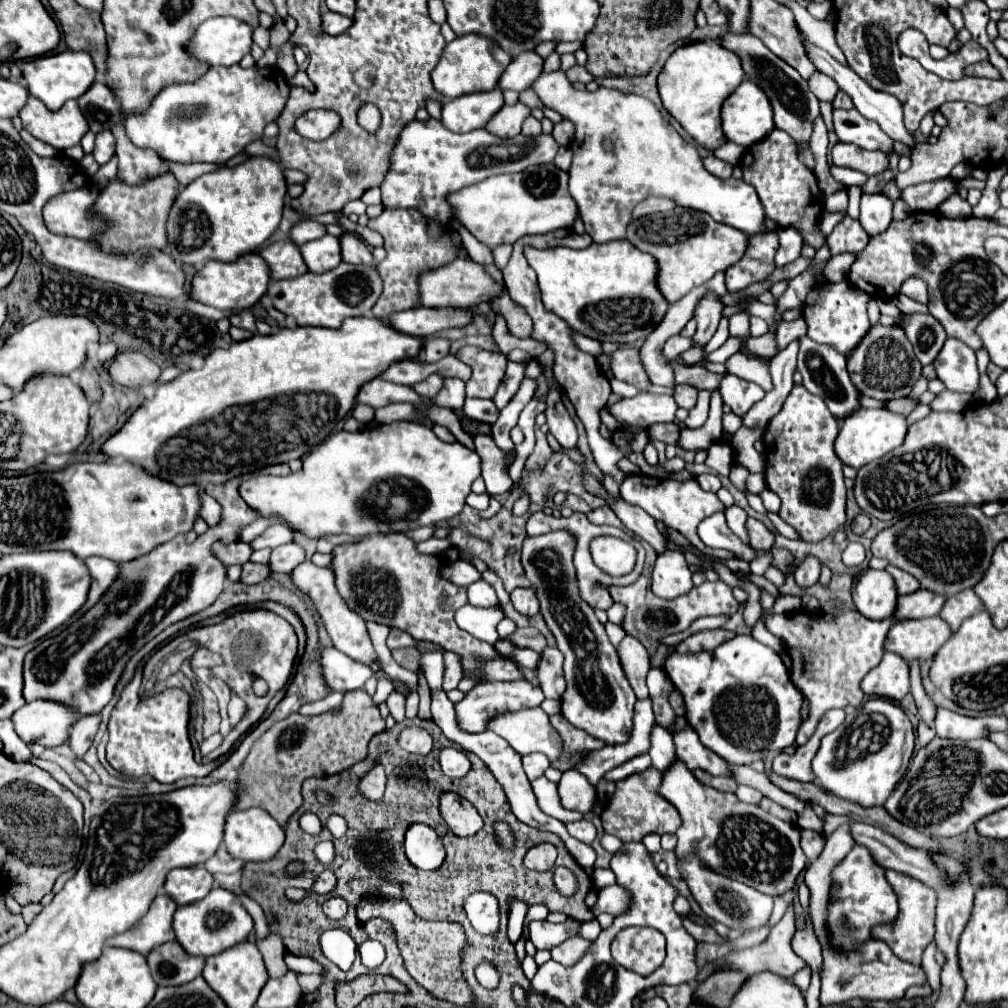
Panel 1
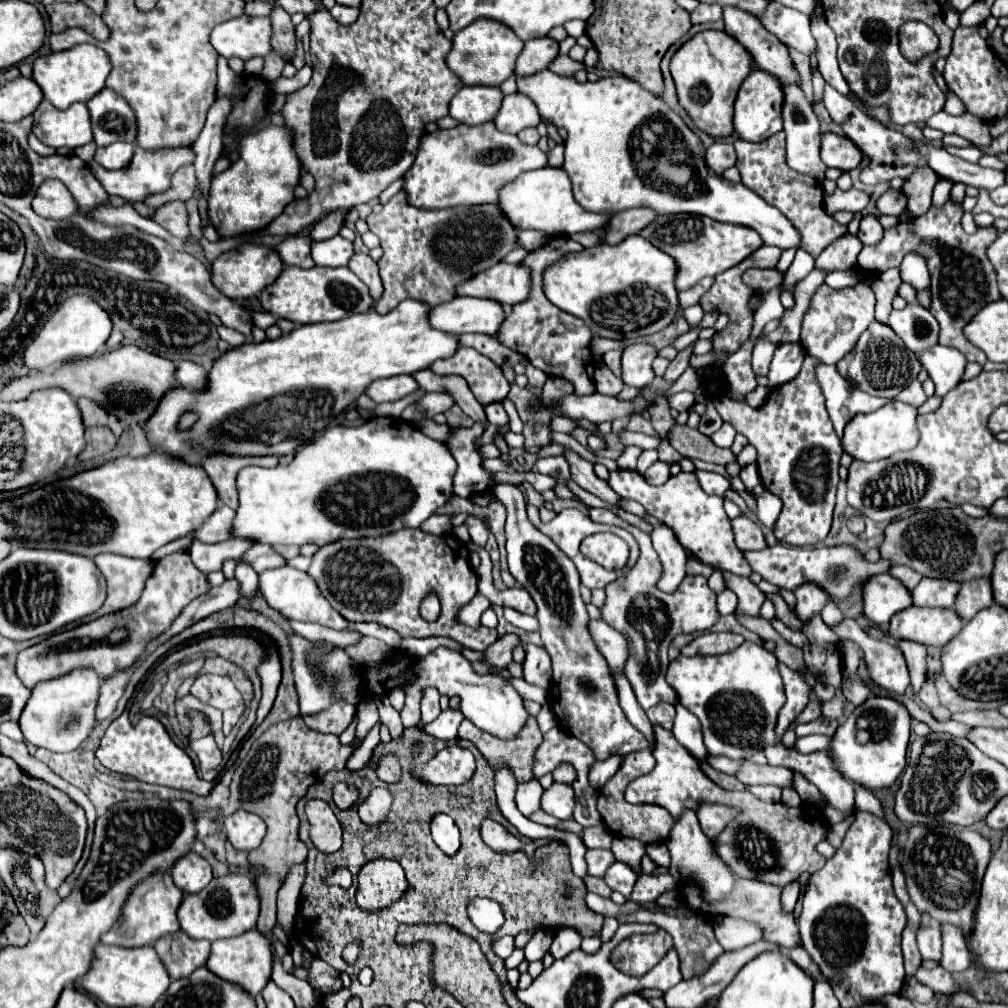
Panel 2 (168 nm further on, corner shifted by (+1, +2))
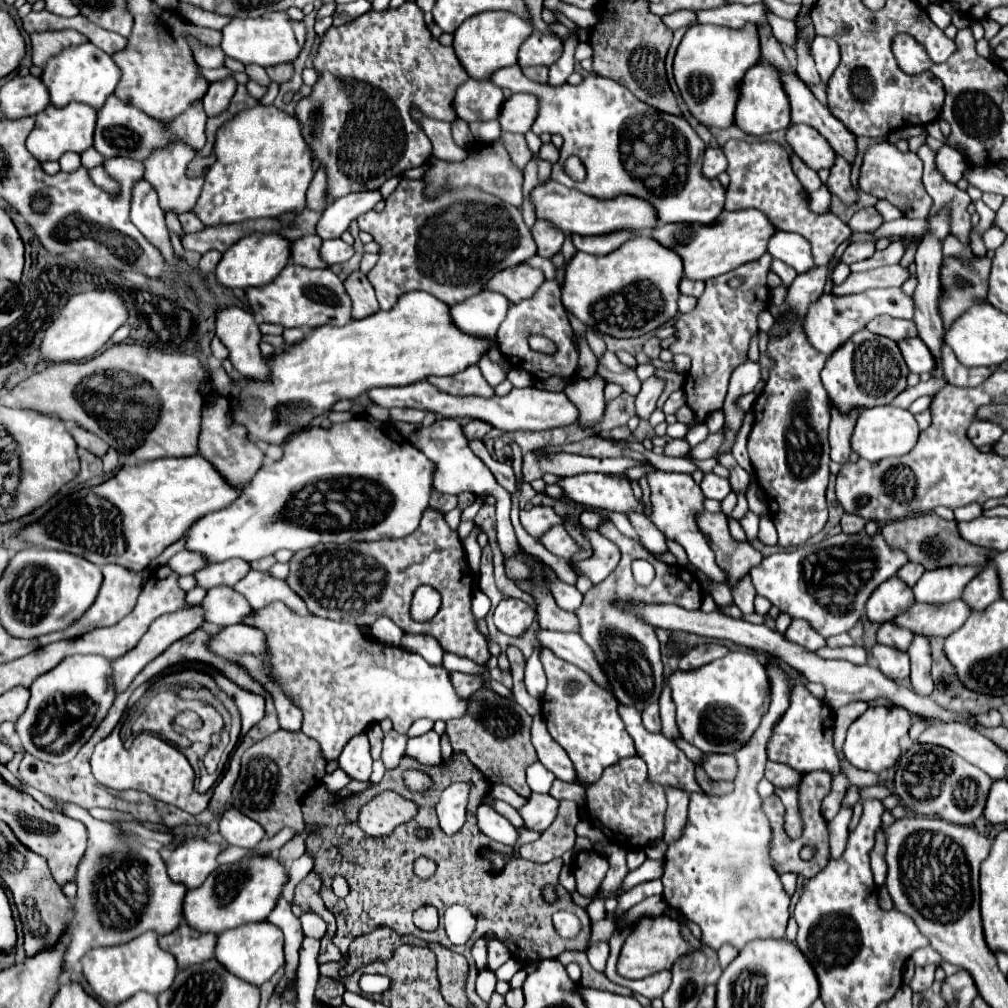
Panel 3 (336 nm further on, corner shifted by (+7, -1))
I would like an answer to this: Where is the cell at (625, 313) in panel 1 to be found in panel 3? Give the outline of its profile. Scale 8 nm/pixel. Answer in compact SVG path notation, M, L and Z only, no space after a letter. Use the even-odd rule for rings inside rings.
M636 236L626 240L618 250L606 254L606 256L592 256L586 252L578 252L566 266L566 280L562 286L562 304L568 312L572 312L576 318L580 318L586 326L594 326L596 332L614 336L614 338L636 338L644 336L658 326L664 326L674 316L678 316L678 284L682 278L682 258L676 252L670 252L670 248L658 244L652 236Z

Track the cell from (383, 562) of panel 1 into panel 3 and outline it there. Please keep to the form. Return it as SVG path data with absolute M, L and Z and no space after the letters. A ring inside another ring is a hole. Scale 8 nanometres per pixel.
M426 508L420 526L406 538L350 544L318 544L298 550L290 558L290 574L286 584L294 590L316 616L350 622L372 624L378 616L388 616L396 626L410 634L432 634L446 652L488 664L490 654L484 636L476 630L476 620L470 610L474 574L466 564L466 554L458 532L450 530L444 514ZM428 584L442 596L438 614L426 622L416 622L410 616L412 594L418 586Z

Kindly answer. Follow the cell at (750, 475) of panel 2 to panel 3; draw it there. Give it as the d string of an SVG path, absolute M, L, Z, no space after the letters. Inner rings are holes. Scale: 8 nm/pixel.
M748 512L748 514L740 520L740 524L742 524L744 532L746 532L746 540L748 540L748 542L754 542L756 536L758 536L758 516L752 514L752 512Z

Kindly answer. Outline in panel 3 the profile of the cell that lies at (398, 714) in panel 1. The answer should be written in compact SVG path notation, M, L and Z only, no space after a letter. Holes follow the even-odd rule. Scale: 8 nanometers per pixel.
M390 730L388 734L384 734L384 742L382 742L382 762L386 770L394 770L402 756L404 756L404 748L406 748L406 736L398 734L394 730Z

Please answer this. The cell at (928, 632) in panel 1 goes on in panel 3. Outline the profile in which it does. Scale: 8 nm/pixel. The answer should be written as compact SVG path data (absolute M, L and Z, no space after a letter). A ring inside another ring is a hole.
M958 598L952 600L950 604L914 604L912 608L908 608L904 614L896 616L894 622L902 628L912 630L914 634L922 634L922 636L950 636L952 632L956 632L966 618L972 614L972 610L968 608L968 604Z

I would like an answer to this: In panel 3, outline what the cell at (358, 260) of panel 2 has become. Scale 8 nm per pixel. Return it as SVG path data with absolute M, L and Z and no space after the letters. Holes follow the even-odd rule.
M352 272L344 282L348 296L352 298L352 320L360 320L372 316L380 310L378 300L374 296L374 288L362 272Z

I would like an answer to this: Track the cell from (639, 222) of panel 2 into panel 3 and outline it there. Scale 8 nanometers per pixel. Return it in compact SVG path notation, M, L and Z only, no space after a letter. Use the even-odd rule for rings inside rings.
M614 232L614 234L606 234L606 236L578 236L578 234L572 234L572 244L578 252L582 250L586 254L604 256L604 254L620 248L628 238L630 238L628 232Z

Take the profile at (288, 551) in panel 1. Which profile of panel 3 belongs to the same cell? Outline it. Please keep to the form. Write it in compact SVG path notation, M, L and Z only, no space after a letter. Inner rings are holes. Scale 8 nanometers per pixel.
M228 560L222 564L208 564L208 568L194 572L196 586L210 590L216 586L234 586L246 572L250 570L250 564L244 560Z

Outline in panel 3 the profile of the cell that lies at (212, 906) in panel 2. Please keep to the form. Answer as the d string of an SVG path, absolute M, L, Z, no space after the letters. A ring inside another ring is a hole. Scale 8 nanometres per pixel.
M276 854L250 856L234 864L222 864L206 878L202 886L188 890L184 900L184 920L200 932L214 934L242 924L262 922L278 904L286 880L288 874Z

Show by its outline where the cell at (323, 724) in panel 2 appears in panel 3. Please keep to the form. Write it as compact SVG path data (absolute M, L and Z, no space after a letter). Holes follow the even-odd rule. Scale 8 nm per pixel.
M266 604L266 608L252 610L242 624L254 626L266 636L266 662L270 664L272 678L284 690L284 694L302 710L302 732L308 738L314 738L320 744L320 752L326 762L338 760L342 748L356 734L366 732L368 726L382 722L384 718L392 720L392 728L400 734L406 734L414 720L430 718L450 720L466 714L468 700L460 700L450 684L448 672L442 666L430 666L422 656L412 654L400 646L390 646L376 642L370 636L364 636L358 626L350 622L322 620L318 616L298 616L286 604Z

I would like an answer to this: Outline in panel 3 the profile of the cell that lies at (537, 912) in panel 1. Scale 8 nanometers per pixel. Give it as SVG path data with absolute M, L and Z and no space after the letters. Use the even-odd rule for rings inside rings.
M482 970L478 974L478 980L476 980L476 992L478 992L478 996L488 1002L490 996L492 996L492 992L494 992L494 988L496 988L496 976L494 976L494 972Z

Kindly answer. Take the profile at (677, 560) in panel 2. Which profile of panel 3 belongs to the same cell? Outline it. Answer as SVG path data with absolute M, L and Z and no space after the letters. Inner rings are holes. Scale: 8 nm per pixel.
M628 512L626 514L628 520L632 522L632 526L636 528L642 544L646 546L646 550L650 552L666 552L666 538L662 536L662 532L658 532L658 528L644 516L638 512Z

